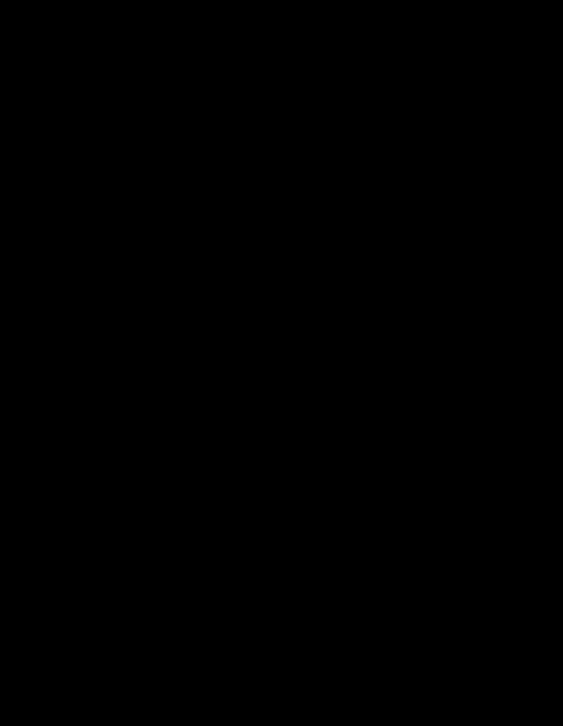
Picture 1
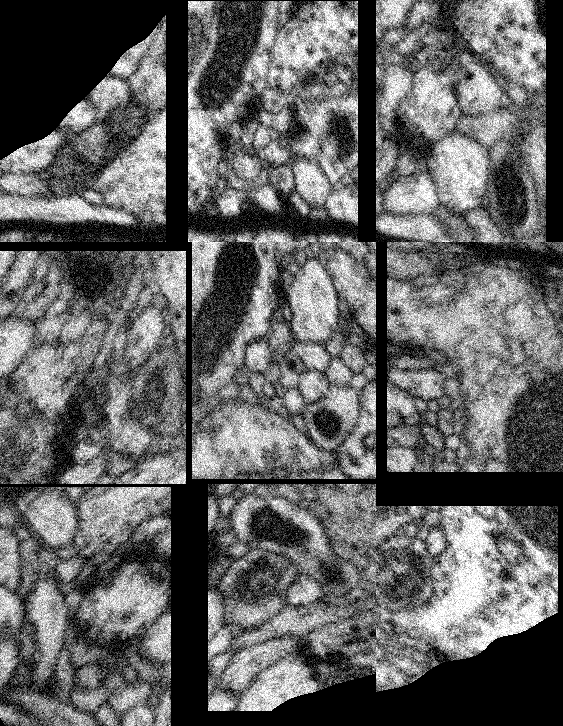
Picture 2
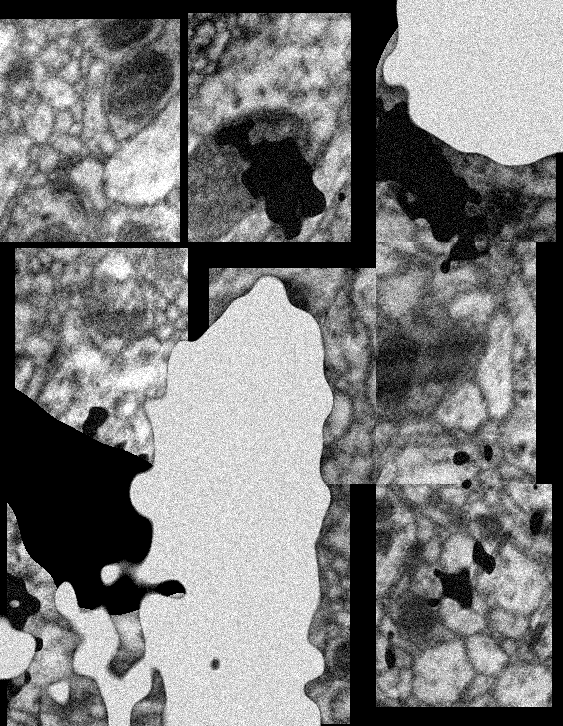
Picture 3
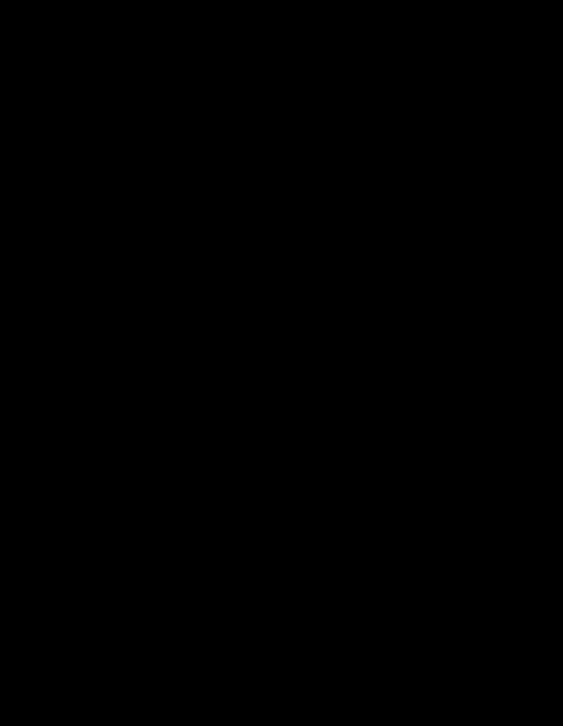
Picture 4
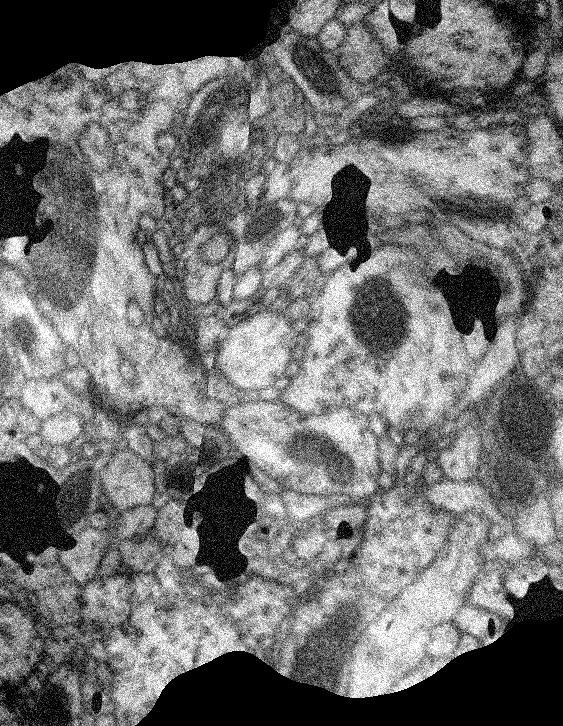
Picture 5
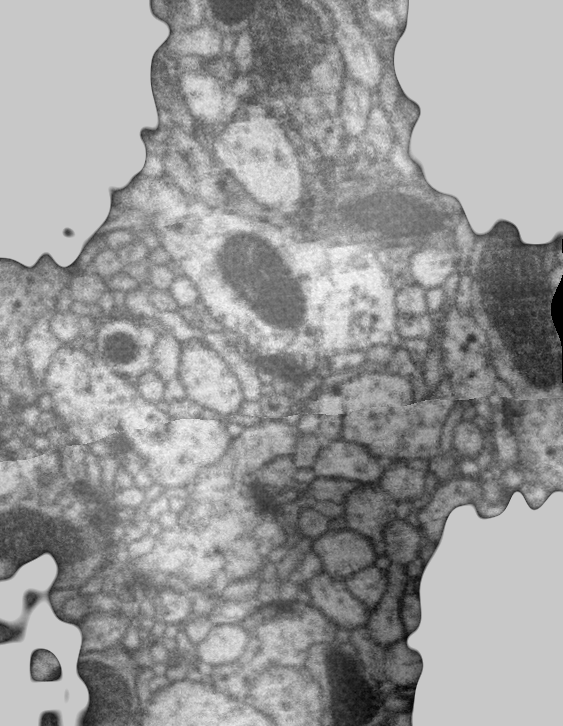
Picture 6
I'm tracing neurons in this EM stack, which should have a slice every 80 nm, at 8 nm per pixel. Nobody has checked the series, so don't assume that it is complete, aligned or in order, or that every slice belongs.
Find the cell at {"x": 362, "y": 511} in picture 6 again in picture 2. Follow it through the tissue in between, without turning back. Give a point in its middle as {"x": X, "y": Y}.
{"x": 349, "y": 206}

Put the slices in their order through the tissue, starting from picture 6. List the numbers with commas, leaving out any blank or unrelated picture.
6, 2, 3, 5

